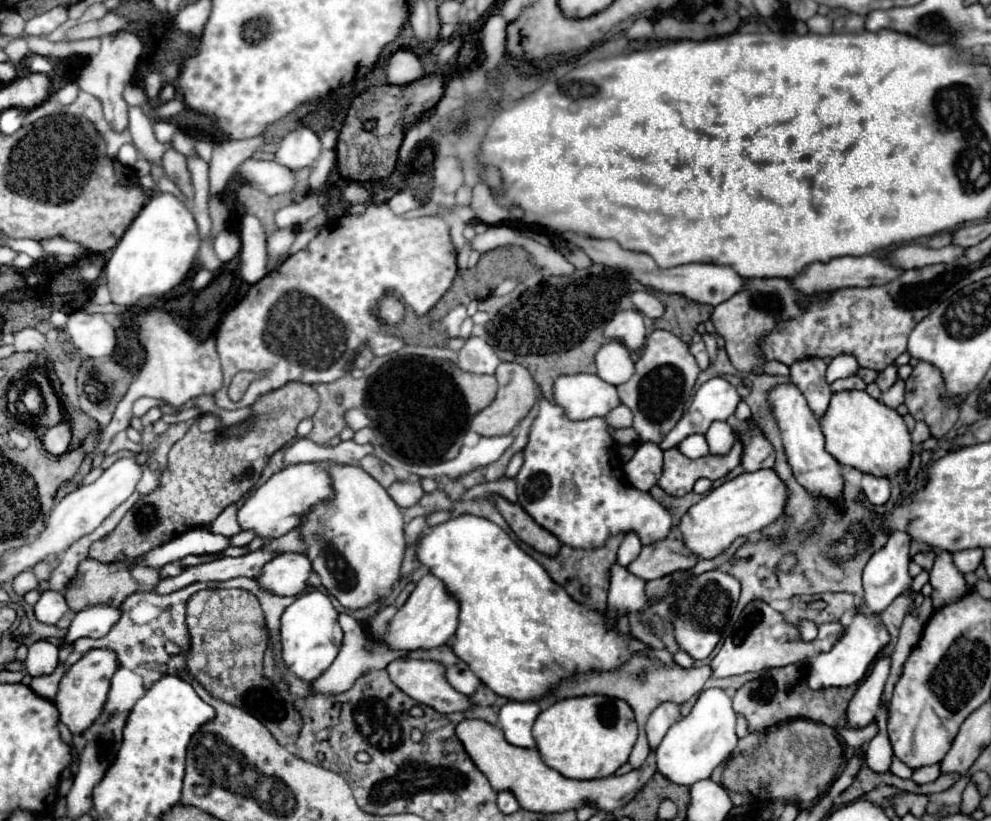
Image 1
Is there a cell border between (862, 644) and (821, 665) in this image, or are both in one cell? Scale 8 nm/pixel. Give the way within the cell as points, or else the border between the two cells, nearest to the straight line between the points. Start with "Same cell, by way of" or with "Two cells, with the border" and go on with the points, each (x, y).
Same cell, by way of (831, 669)

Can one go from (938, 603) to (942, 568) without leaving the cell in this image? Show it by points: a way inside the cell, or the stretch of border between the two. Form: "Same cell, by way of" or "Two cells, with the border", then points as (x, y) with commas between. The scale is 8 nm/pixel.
Same cell, by way of (945, 585)

